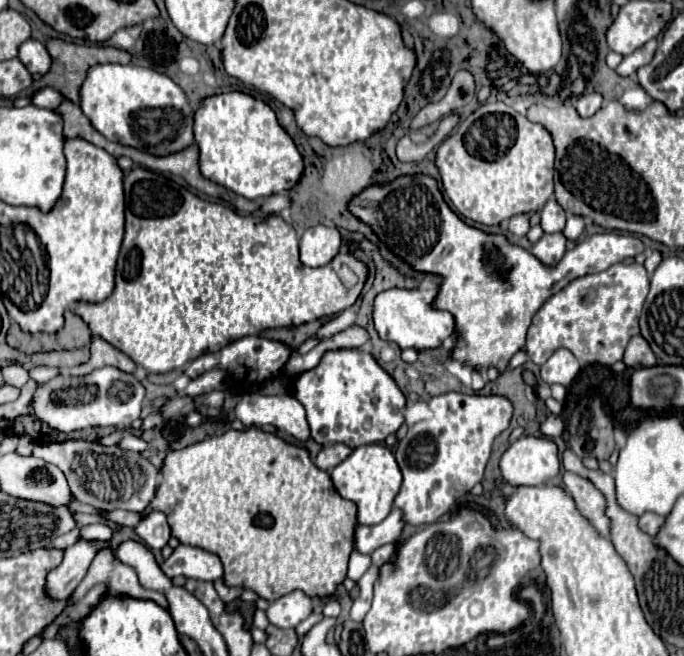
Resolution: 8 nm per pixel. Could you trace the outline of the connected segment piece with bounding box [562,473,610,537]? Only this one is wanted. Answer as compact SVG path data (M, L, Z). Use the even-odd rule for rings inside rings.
M564 473L562 477L564 481L564 489L572 495L576 507L580 509L582 515L586 515L592 525L596 527L596 531L602 537L608 537L608 517L604 515L604 497L602 493L584 477L576 475L576 473Z

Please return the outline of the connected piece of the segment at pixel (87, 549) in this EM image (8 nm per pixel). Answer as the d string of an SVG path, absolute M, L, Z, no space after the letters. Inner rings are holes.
M78 541L76 545L68 547L64 551L62 563L48 573L48 593L56 599L66 599L72 595L72 591L78 587L78 583L84 579L90 563L98 555L100 549L110 547L110 541Z

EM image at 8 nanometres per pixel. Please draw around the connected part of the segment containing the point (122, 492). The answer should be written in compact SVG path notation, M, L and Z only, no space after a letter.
M64 441L64 443L46 443L36 445L34 455L54 463L68 479L72 495L80 503L88 503L96 509L126 509L142 513L152 497L156 495L156 469L140 453L122 451L118 447L100 447L88 441Z

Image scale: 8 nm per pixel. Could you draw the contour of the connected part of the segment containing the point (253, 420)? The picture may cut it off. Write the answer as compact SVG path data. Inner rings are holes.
M248 393L236 405L234 413L244 425L274 425L300 443L306 443L310 439L306 411L302 403L292 395Z

